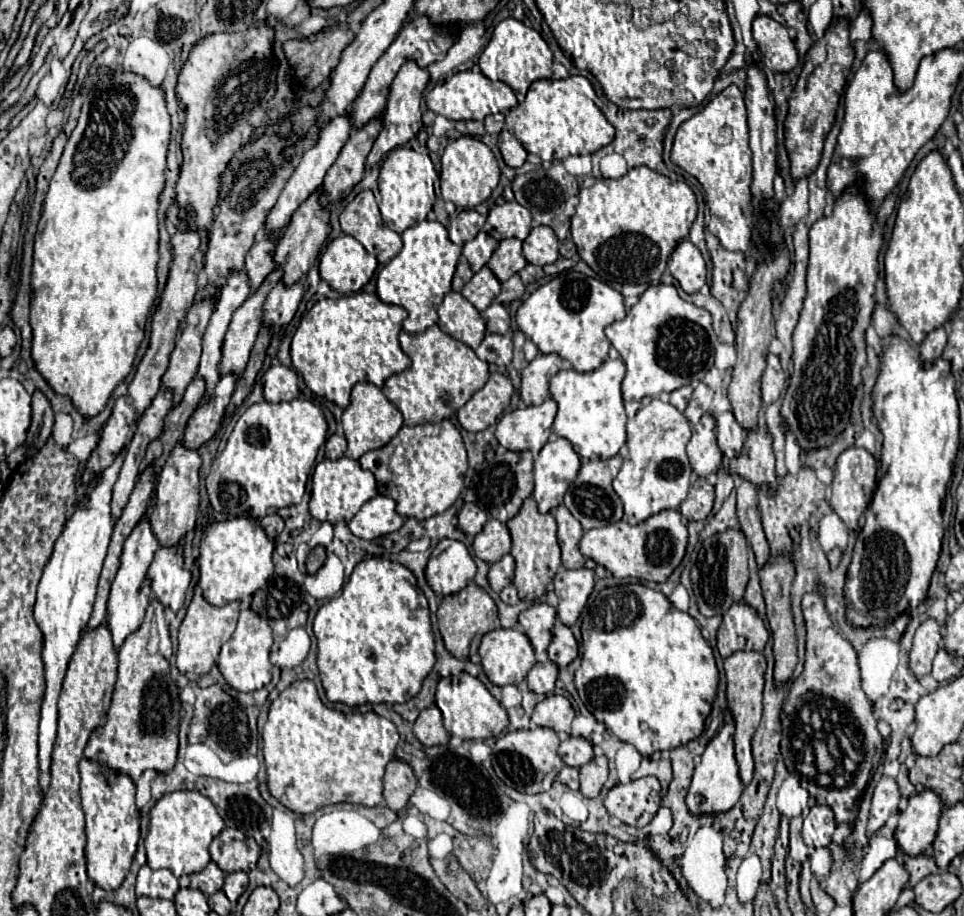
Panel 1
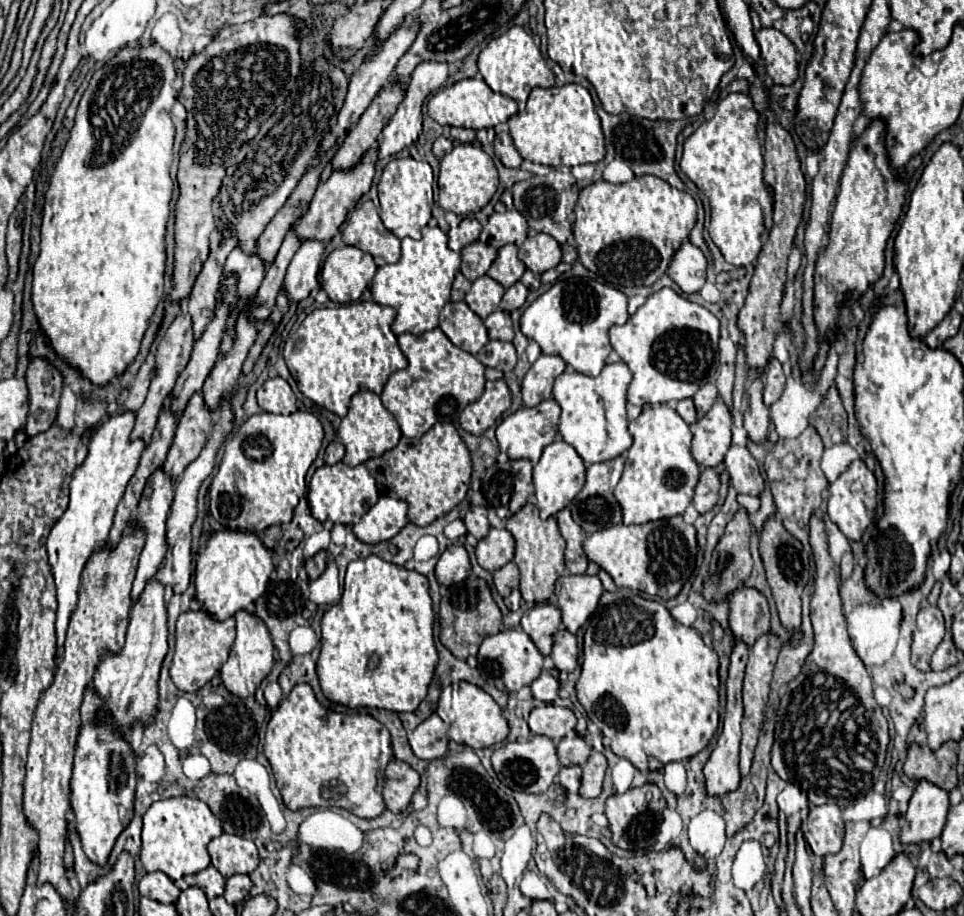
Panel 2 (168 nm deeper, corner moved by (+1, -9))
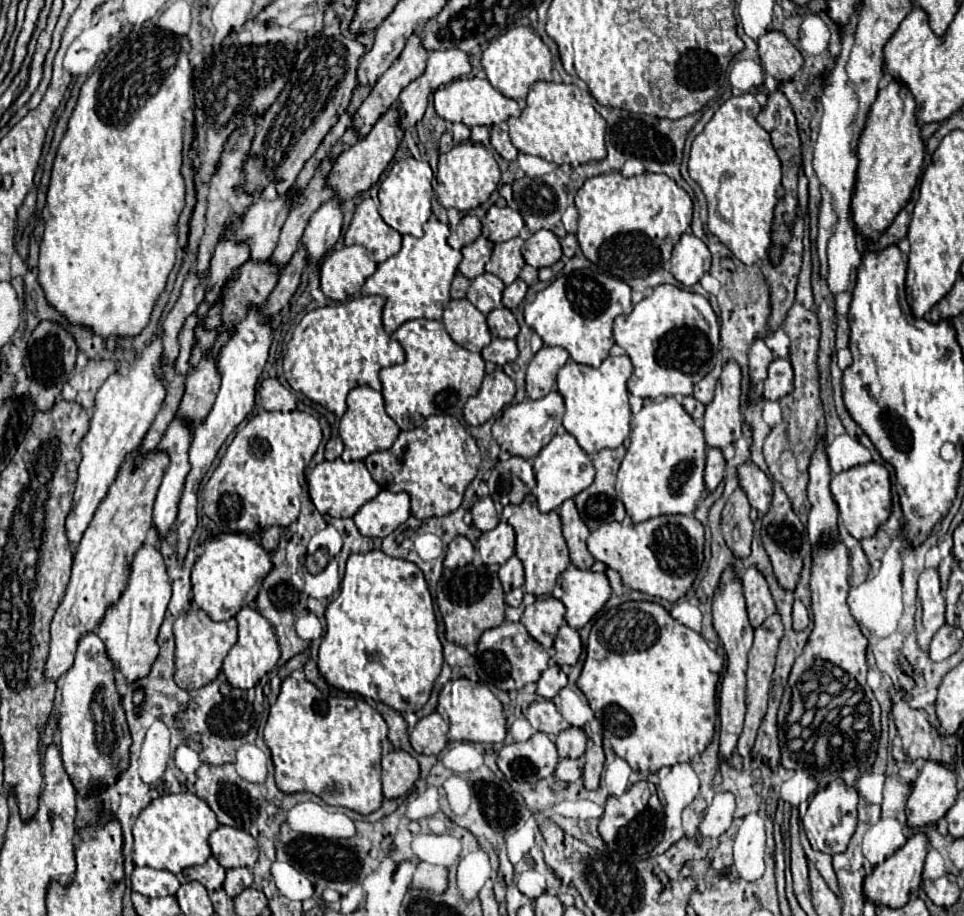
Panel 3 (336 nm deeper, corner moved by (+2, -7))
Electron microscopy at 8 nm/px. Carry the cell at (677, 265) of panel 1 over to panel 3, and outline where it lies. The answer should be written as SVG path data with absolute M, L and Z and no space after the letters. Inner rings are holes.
M685 232L673 246L671 274L685 286L697 284L711 268L711 252L703 240Z

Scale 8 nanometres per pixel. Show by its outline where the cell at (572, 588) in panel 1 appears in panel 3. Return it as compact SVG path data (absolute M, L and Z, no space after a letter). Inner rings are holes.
M573 564L561 574L559 586L563 588L561 602L567 608L565 620L575 630L585 626L611 596L607 574L581 570Z

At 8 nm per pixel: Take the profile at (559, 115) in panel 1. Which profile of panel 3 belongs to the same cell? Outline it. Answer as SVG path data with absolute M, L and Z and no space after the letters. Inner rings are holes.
M535 82L529 88L527 106L519 118L509 118L509 136L513 146L523 154L539 156L557 165L579 166L593 160L603 160L605 150L605 120L593 108L591 98L575 84Z

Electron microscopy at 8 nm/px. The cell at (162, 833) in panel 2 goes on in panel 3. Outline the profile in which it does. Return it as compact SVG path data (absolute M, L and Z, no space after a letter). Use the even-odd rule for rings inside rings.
M181 792L181 794L167 794L153 800L137 818L133 828L133 862L137 866L161 868L173 874L179 874L183 868L205 864L211 856L209 848L209 834L219 826L215 812L195 794Z

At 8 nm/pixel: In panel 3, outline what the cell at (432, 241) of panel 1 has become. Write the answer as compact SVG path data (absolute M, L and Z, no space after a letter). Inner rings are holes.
M431 216L423 228L425 228L423 238L405 234L401 250L395 256L387 258L385 262L377 264L375 274L369 276L363 284L363 290L367 294L385 296L387 302L383 306L383 326L385 332L389 334L395 332L407 320L415 320L415 318L441 320L445 304L449 304L451 300L449 288L453 276L457 274L461 252L453 250L447 244L449 226L441 224L435 216Z

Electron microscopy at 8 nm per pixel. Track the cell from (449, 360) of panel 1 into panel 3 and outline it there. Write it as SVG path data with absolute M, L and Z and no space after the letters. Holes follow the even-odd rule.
M425 318L409 320L393 332L393 338L403 346L405 362L399 366L383 368L381 384L383 384L383 400L385 400L387 414L395 420L395 424L401 430L413 430L427 416L433 416L433 414L449 414L449 416L455 416L461 420L463 404L467 402L469 396L475 396L479 392L481 380L485 376L485 362L483 362L481 354L473 354L473 352L461 348L459 344L455 344L451 340L451 336L447 334L443 322L437 322L437 320L425 320Z

